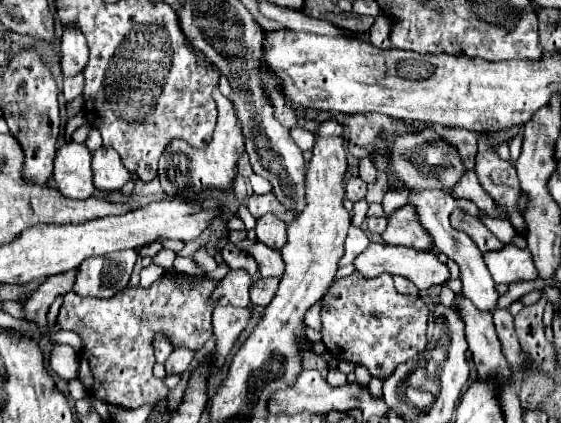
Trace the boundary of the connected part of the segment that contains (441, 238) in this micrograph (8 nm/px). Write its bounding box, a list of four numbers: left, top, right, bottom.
[407,188,499,310]

